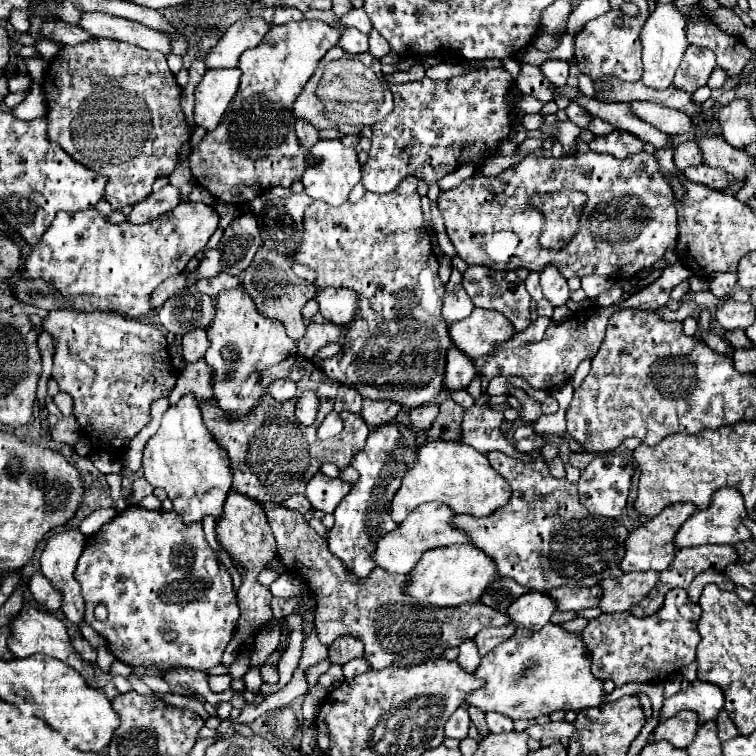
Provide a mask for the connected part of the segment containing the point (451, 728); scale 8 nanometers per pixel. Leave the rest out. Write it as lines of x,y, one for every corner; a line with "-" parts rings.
460,706
446,722
446,736
456,738
456,740
464,740
468,736
468,728
470,728
468,712
464,706

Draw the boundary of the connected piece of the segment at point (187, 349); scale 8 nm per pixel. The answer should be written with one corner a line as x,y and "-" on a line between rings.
194,328
192,332
182,336
182,348
184,348
184,360
194,362
200,360
208,348
206,340
206,330
204,328

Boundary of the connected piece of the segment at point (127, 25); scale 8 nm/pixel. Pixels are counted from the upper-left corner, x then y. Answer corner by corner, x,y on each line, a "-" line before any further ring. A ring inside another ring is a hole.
82,12
80,26
94,34
96,38
114,38
120,42
136,44
144,50
158,50
162,54
172,54
172,42
174,36
168,36
166,32
156,32
144,24
138,24
134,20
116,18
102,12

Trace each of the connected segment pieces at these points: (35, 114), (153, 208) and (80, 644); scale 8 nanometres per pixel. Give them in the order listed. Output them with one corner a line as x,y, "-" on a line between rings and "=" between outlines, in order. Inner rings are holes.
40,82
32,84
32,90
24,98
24,102
14,108
12,114
20,120
36,120
46,114
46,98
44,98
44,88
=
164,186
158,192
152,192
152,196
148,196
146,200
138,202
132,212
126,216
126,222
130,224
146,224
154,218
158,218
164,212
170,212
172,208
176,208
180,204
180,194
174,186
=
82,636
72,638
72,646
74,646
74,650
76,650
86,662
94,662
94,660
96,660
96,650
94,650
94,648
90,646
90,642
84,640

